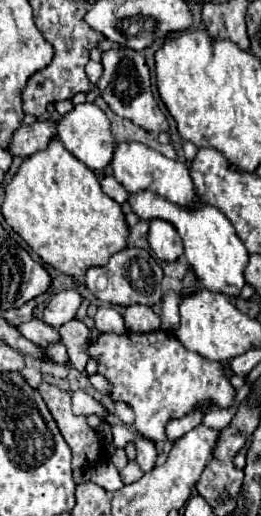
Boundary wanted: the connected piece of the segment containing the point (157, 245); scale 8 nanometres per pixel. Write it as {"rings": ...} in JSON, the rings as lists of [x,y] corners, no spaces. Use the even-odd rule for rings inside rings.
{"rings":[[[149,222],[149,246],[153,254],[163,262],[175,262],[183,254],[181,238],[169,222]]]}

